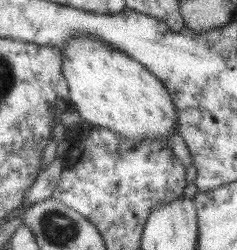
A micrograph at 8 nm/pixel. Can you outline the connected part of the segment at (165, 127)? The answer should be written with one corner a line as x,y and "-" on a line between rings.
88,34
72,36
61,51
62,76
70,89
69,102
84,122
138,142
167,141
178,129
173,97
162,81
134,58

